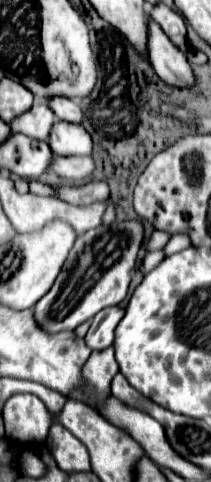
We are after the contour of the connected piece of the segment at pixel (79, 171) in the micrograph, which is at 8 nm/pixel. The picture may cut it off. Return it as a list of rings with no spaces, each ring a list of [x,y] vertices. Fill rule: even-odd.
[[[56,156],[56,160],[52,160],[52,170],[66,180],[82,180],[86,176],[90,176],[94,172],[94,160],[90,156]]]

